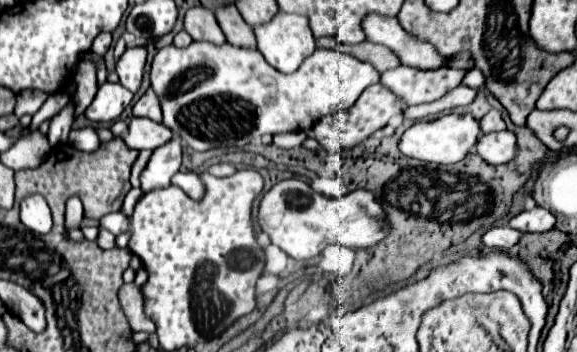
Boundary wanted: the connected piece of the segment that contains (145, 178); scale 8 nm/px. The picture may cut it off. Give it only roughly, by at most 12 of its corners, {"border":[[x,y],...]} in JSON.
{"border":[[181,140],[153,150],[143,192],[169,186],[181,168]]}

